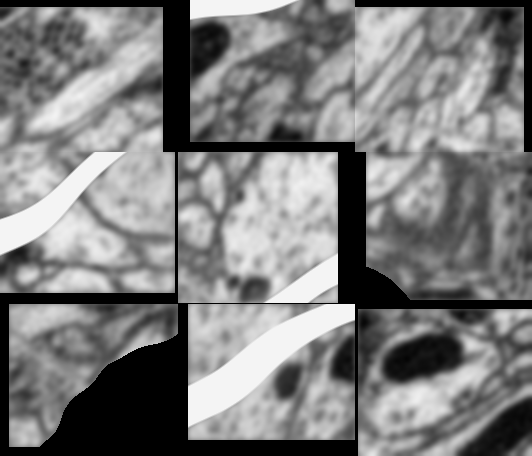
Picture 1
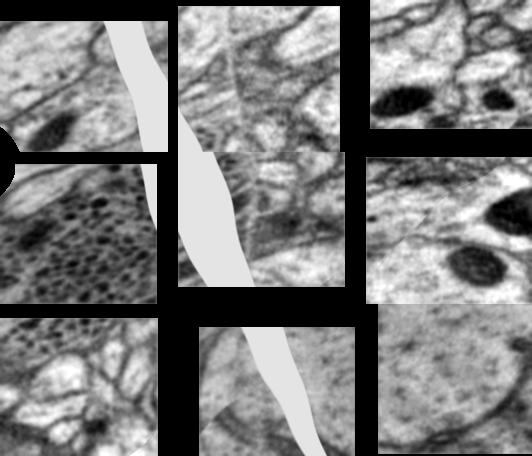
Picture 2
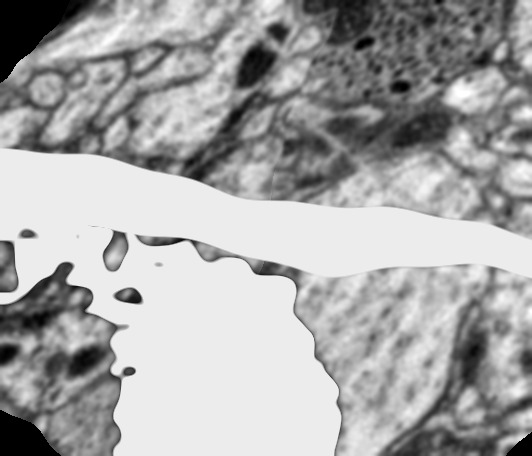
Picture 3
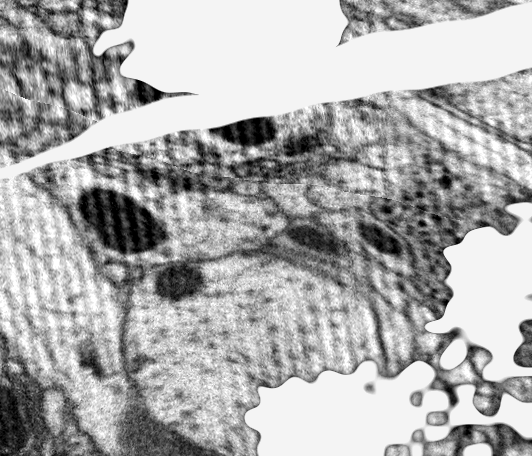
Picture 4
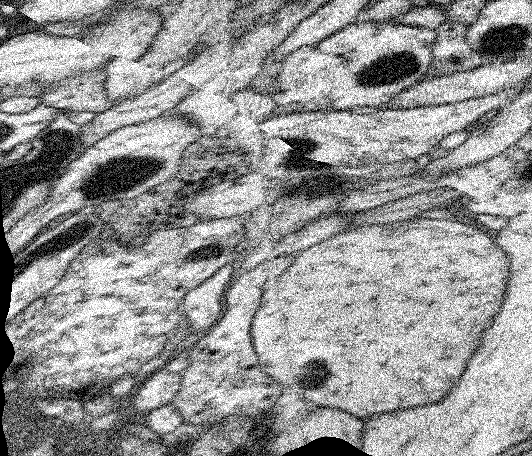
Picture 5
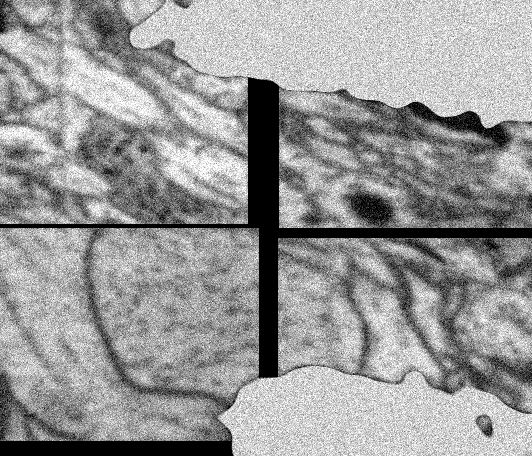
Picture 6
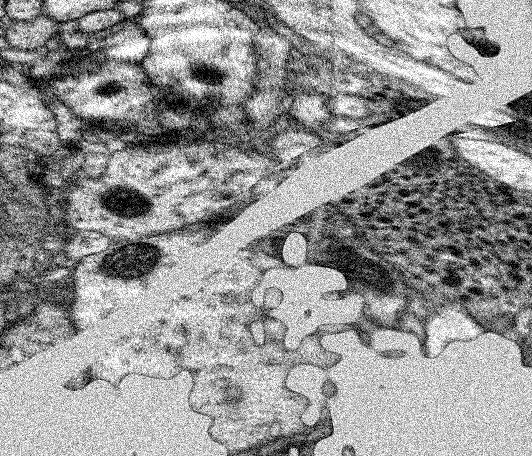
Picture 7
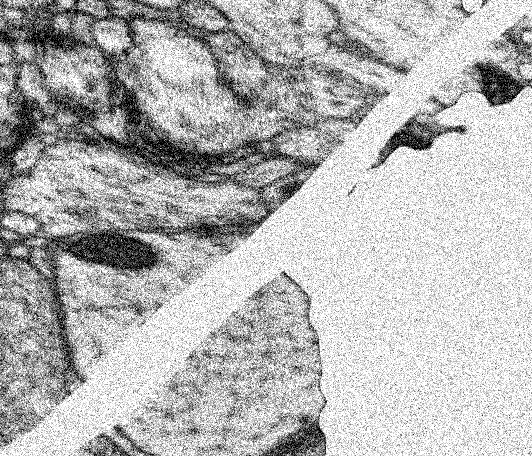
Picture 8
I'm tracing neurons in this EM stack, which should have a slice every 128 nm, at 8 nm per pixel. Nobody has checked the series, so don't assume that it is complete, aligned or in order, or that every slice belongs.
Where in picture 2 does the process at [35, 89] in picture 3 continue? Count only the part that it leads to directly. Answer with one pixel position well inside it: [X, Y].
[400, 86]

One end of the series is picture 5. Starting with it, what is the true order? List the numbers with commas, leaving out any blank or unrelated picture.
5, 6, 1, 4, 2, 7, 8, 3

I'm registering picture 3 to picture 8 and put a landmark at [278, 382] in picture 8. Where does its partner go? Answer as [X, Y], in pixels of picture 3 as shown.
[403, 326]

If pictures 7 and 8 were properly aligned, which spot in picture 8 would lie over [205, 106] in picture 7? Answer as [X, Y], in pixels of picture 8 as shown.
[169, 144]

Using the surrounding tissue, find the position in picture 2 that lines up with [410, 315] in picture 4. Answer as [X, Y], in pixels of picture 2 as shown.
[138, 333]

